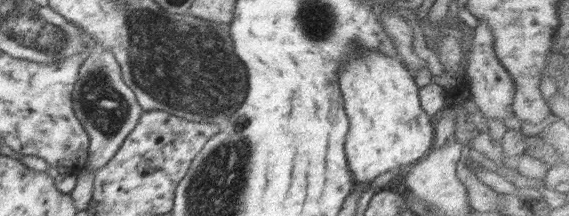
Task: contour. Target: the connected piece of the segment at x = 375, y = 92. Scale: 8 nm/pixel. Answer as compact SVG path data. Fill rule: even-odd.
M364 50L358 56L352 56L340 68L340 89L344 98L344 112L349 120L349 131L344 150L348 168L353 174L354 183L370 184L375 178L411 168L426 153L433 149L434 125L431 118L420 104L420 88L415 83L414 72L411 72L400 58L393 58L380 50Z

